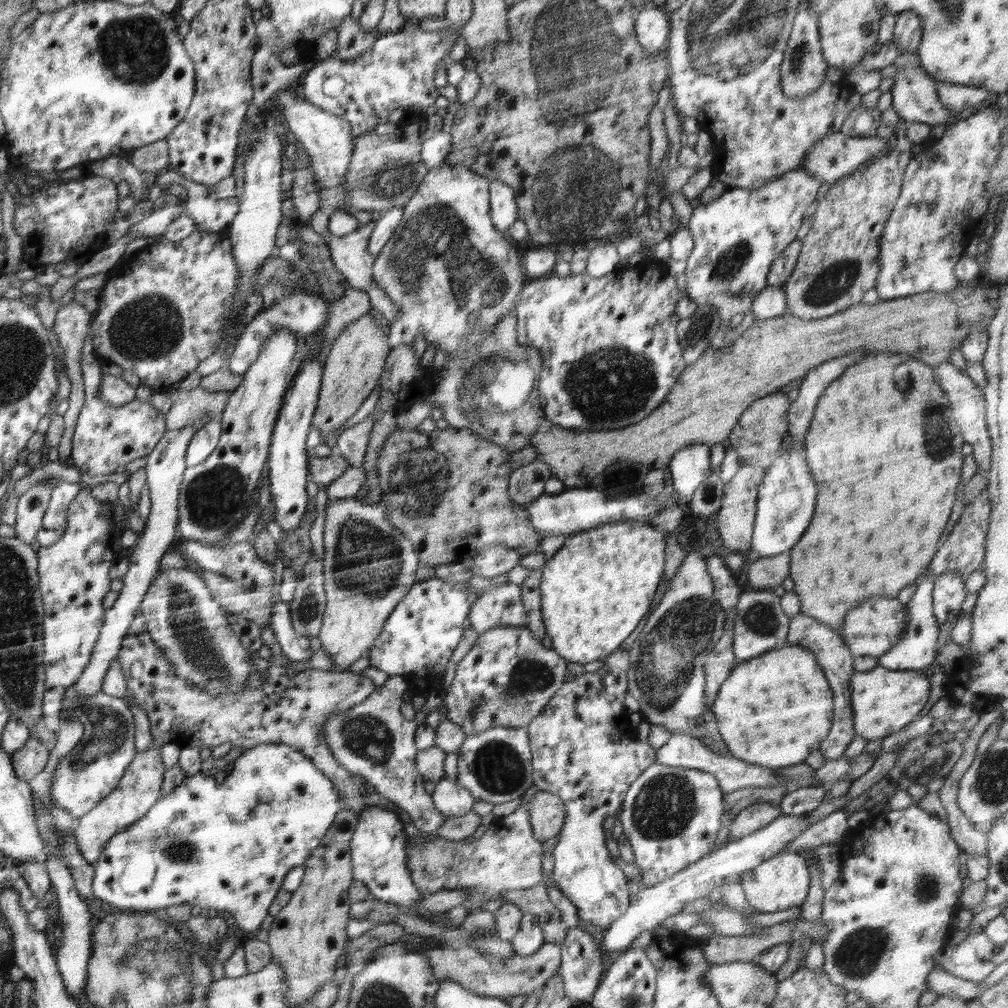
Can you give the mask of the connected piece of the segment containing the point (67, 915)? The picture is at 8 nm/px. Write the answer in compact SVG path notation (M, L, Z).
M54 851L52 858L47 859L47 870L51 886L56 889L58 896L58 904L60 907L61 918L61 938L62 946L55 946L56 965L64 982L64 987L69 991L69 994L78 1002L78 994L80 989L84 988L86 982L87 968L91 961L91 930L90 910L87 904L82 901L79 891L75 887L75 880L72 879L72 871L68 869L68 865L64 863L64 857L60 851Z

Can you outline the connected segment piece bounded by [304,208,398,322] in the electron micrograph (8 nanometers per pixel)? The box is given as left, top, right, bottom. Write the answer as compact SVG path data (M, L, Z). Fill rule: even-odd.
M332 208L318 210L318 212L305 223L304 227L313 228L315 232L324 237L324 240L326 240L325 244L330 250L334 267L344 274L344 277L346 277L346 280L352 287L360 288L364 292L367 292L370 299L370 306L384 315L388 322L392 322L394 315L398 313L398 306L392 304L390 296L373 280L372 269L375 259L370 257L367 252L368 239L370 238L372 229L374 229L374 225L376 225L376 220L371 220L368 224L362 226L360 229L356 229L352 233L348 233L344 236L335 236L332 235L328 229L329 217L333 212L334 210Z

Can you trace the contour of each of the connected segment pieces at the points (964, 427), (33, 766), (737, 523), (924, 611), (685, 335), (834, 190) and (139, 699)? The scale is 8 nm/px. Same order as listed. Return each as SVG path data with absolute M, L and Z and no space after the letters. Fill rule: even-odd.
M944 359L932 365L931 368L934 368L934 376L950 401L951 411L960 428L960 434L966 443L972 445L972 456L978 464L978 472L988 474L991 466L991 438L986 424L986 403L983 390L976 386L967 373L962 373L958 367L952 365L950 359Z
M30 737L24 746L11 757L17 777L29 781L43 770L50 756L50 746L38 738Z
M742 465L736 471L736 475L725 484L725 494L721 500L722 506L716 514L720 520L718 531L723 540L723 546L730 548L733 552L750 549L750 542L752 542L752 534L755 526L757 497L760 484L764 481L765 471L759 465Z
M922 576L918 578L918 588L913 598L906 604L908 609L908 626L904 636L898 644L894 644L888 652L878 657L878 664L888 670L927 670L937 656L939 649L940 625L933 615L933 587L935 576Z
M712 305L700 306L692 316L681 319L676 325L676 332L684 362L692 364L710 346L710 339L720 327L721 318L717 308Z
M898 115L896 138L893 139L889 152L873 158L856 168L852 174L835 181L822 200L818 201L811 228L801 240L803 248L798 262L796 262L790 278L782 286L786 293L788 313L804 320L832 316L862 303L864 292L868 292L876 286L878 272L880 272L880 263L878 263L880 236L882 236L882 230L884 230L886 220L888 220L896 200L898 200L904 172L913 156L912 142L906 138L907 125L908 123Z
M142 612L135 615L122 642L118 662L126 678L126 700L146 712L150 733L157 746L176 744L180 750L186 746L198 746L205 754L205 751L211 751L225 741L230 742L231 748L242 747L243 751L268 742L288 744L308 756L312 764L316 764L316 768L334 784L343 808L356 812L358 817L362 810L369 808L364 800L364 782L367 780L336 761L332 749L324 740L323 727L326 718L340 716L368 698L376 688L370 678L355 672L318 669L306 669L290 675L284 665L274 662L270 662L266 674L260 674L248 656L252 671L242 689L212 697L210 691L176 675L164 651L152 640Z

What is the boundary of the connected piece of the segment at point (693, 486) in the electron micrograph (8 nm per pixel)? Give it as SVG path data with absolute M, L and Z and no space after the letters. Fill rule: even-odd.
M696 443L680 450L669 463L674 496L680 502L690 502L698 486L709 478L711 445Z

